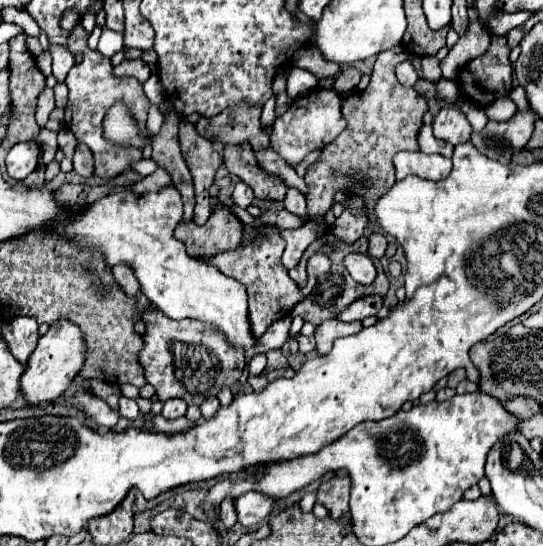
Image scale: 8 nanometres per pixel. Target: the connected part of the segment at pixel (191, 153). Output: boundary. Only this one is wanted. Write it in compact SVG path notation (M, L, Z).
M182 120L180 122L180 150L184 154L184 160L190 168L190 174L194 178L194 190L196 190L196 208L194 208L194 222L204 224L210 216L212 198L210 198L210 186L214 182L214 174L222 164L222 156L214 150L212 142L202 138L194 124Z

